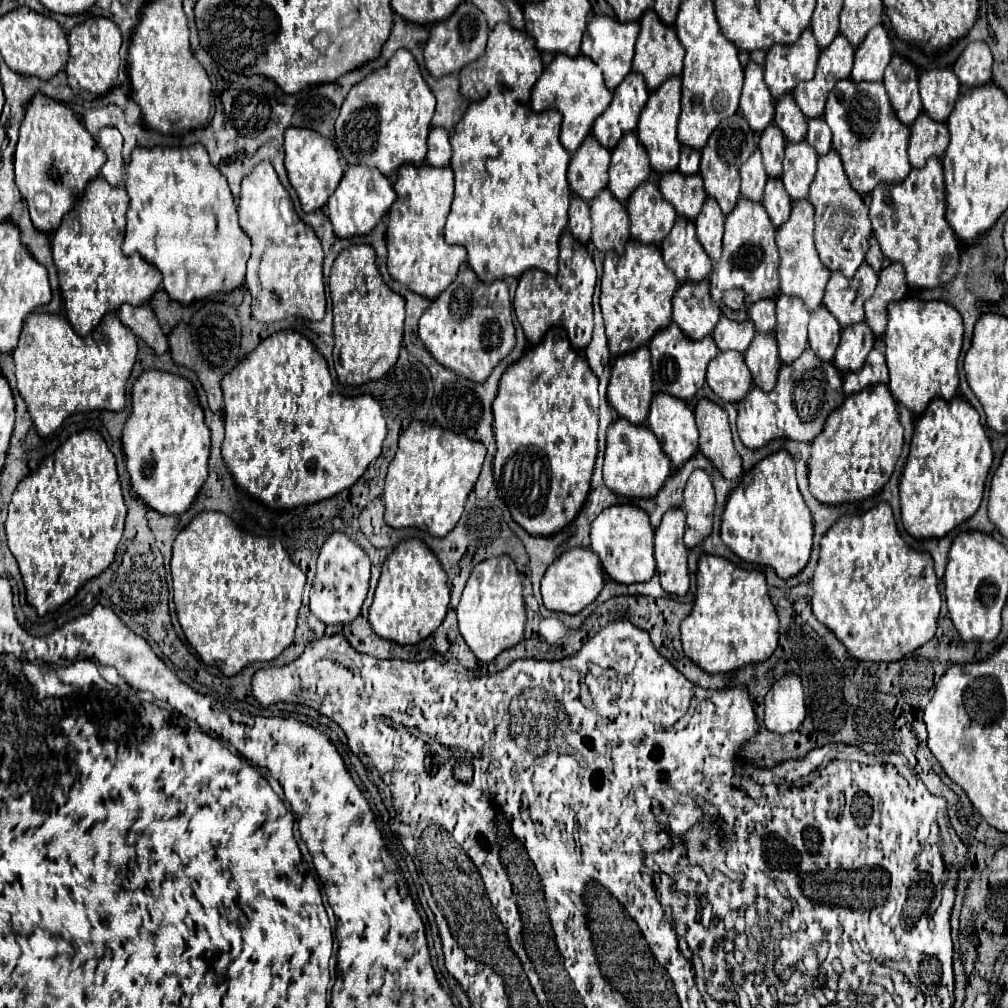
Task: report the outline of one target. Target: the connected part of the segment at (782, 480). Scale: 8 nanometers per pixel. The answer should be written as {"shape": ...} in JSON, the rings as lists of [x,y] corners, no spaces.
{"shape":[[[786,450],[774,452],[760,460],[752,470],[748,470],[742,478],[744,488],[736,488],[724,508],[722,514],[722,542],[744,562],[750,564],[762,564],[776,570],[778,576],[790,578],[796,576],[808,562],[810,550],[812,550],[812,516],[808,506],[802,500],[802,494],[796,484],[796,468],[794,460]]]}

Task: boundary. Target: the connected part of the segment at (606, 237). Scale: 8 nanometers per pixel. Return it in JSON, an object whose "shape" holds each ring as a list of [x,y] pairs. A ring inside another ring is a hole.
{"shape":[[[606,188],[590,202],[592,208],[592,242],[598,250],[624,252],[630,240],[630,220],[626,206],[620,204]]]}

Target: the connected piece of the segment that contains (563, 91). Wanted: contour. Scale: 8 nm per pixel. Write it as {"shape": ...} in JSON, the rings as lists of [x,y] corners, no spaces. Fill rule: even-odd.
{"shape":[[[558,54],[550,62],[550,66],[540,76],[540,82],[536,82],[530,98],[530,106],[536,112],[560,110],[560,114],[564,116],[560,142],[570,154],[574,154],[580,148],[580,142],[584,142],[584,138],[592,130],[594,120],[610,106],[610,102],[612,92],[604,86],[602,70],[586,56],[568,56],[568,54]]]}

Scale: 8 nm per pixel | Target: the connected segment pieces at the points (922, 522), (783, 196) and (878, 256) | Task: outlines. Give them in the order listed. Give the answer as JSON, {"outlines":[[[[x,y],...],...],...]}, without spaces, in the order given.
{"outlines":[[[[962,396],[952,400],[934,400],[920,414],[910,456],[900,480],[902,522],[914,538],[944,536],[978,510],[988,470],[992,466],[992,448],[978,412]]],[[[768,178],[766,188],[764,188],[764,200],[762,200],[762,204],[764,204],[772,224],[776,228],[782,226],[788,220],[790,208],[792,208],[792,198],[784,190],[784,184],[780,182],[780,178]]],[[[870,234],[870,244],[868,244],[868,252],[866,252],[866,262],[878,272],[882,268],[882,262],[884,262],[884,254],[880,250],[880,244],[878,240],[874,238],[874,234]]]]}

